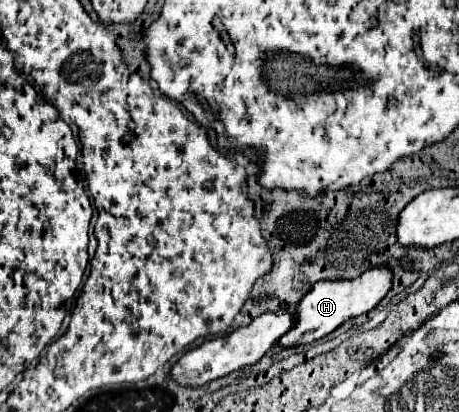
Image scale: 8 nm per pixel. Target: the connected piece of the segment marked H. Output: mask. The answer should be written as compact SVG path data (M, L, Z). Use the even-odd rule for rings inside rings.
M374 266L366 272L362 272L358 278L352 280L322 280L318 282L298 304L296 312L296 324L294 328L280 338L282 346L298 346L298 344L310 344L320 340L322 336L336 330L344 320L360 316L364 312L370 312L392 288L392 270L386 266Z

